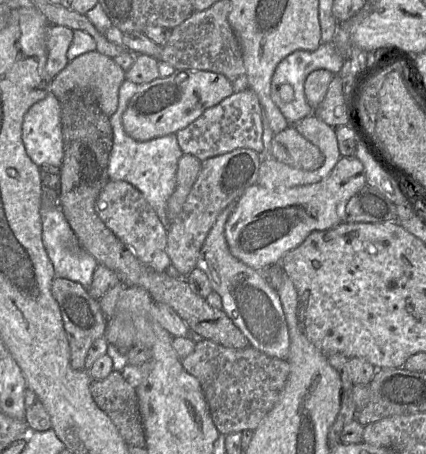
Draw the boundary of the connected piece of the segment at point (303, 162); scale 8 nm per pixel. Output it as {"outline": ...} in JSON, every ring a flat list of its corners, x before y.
{"outline":[[292,125,273,136,271,156,284,164,304,171,316,170,321,163,318,150]]}

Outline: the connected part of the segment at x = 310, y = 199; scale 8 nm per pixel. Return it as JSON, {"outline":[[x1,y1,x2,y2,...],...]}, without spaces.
{"outline":[[343,156,325,179,314,184,270,189,256,183,239,197,225,224,229,249,237,259,258,271,279,264,283,256,298,247,311,232,340,224,342,207,366,184,361,161]]}

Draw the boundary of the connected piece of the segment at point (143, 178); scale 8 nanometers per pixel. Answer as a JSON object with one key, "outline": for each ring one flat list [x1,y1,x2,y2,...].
{"outline":[[126,79,120,86,117,109,110,116,113,145,109,157,108,173,111,180,126,181,136,187,155,209,162,224,168,226,167,202,175,190,178,161,184,153,175,134,168,134,148,141,137,141,125,132,122,115,137,89,138,84]]}

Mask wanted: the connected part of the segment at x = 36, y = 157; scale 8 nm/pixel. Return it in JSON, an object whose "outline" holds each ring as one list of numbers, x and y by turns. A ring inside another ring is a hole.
{"outline":[[51,92,27,110,22,141,27,155,38,167,50,164,60,169,64,156,61,103]]}

